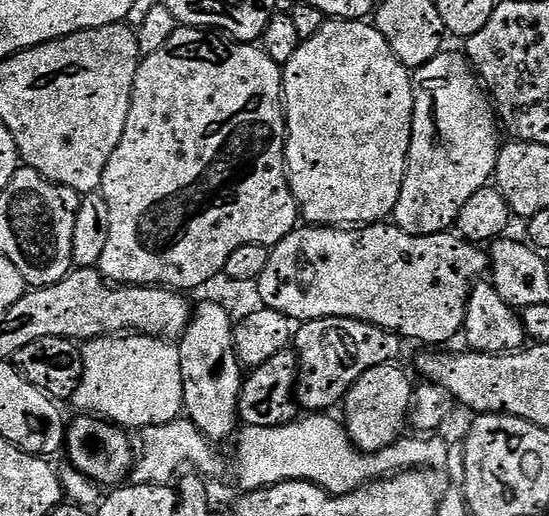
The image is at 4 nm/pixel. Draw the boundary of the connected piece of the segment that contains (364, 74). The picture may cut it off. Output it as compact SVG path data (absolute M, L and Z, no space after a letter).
M327 19L321 30L311 40L303 40L296 54L284 65L282 90L286 110L286 166L290 186L298 200L300 216L310 226L365 226L385 221L398 205L402 183L406 177L406 164L410 161L410 139L414 133L414 94L416 85L411 69L398 61L384 34L366 20Z

